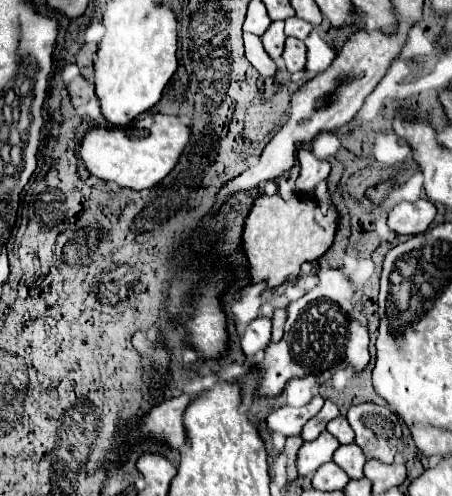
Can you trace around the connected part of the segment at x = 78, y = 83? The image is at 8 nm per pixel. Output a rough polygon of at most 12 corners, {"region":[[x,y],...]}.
{"region":[[83,76],[71,80],[67,90],[75,108],[95,98],[95,84]]}

